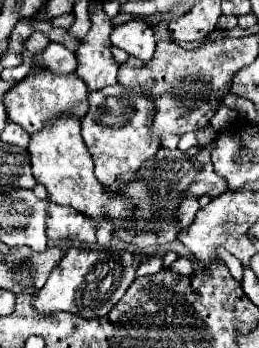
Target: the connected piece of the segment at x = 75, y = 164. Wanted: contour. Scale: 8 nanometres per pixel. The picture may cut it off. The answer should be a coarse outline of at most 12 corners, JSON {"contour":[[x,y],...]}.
{"contour":[[72,113],[30,139],[32,175],[48,199],[112,221],[134,205],[108,197]]}

